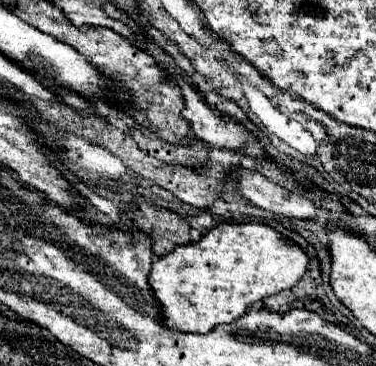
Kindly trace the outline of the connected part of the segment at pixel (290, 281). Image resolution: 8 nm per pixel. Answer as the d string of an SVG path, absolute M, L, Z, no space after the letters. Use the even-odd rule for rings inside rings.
M221 223L199 243L179 245L159 257L149 285L161 303L163 323L173 331L209 333L219 323L233 323L253 303L291 289L305 273L309 257L279 231L263 223Z

